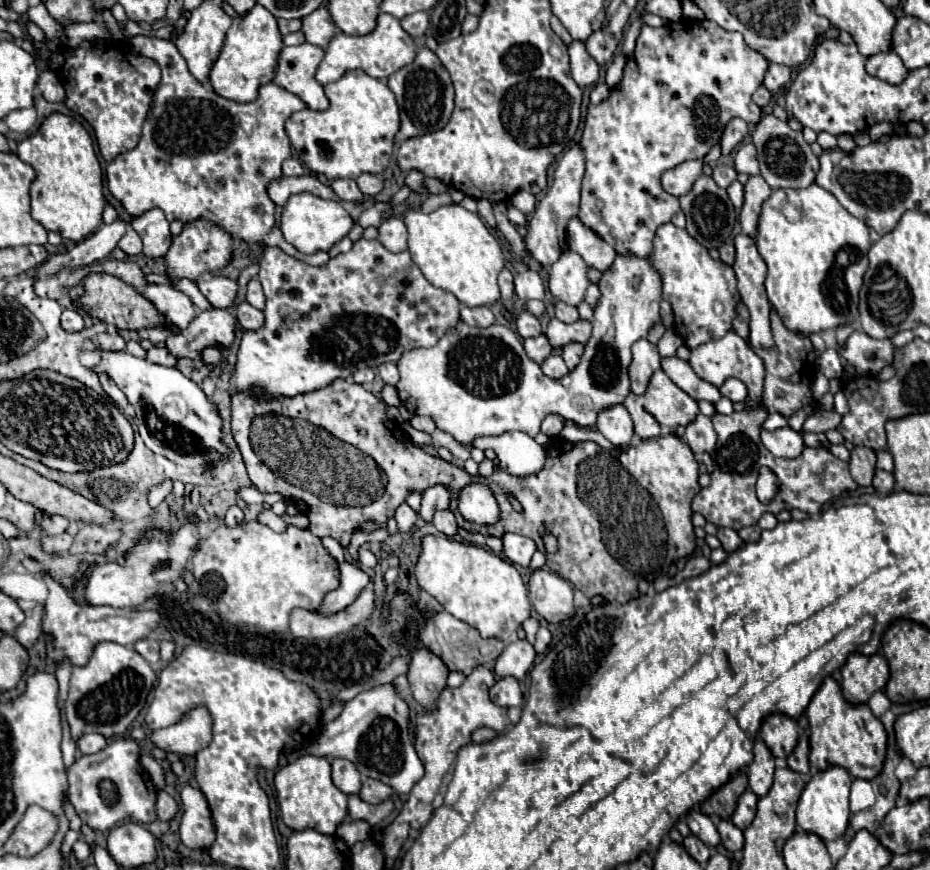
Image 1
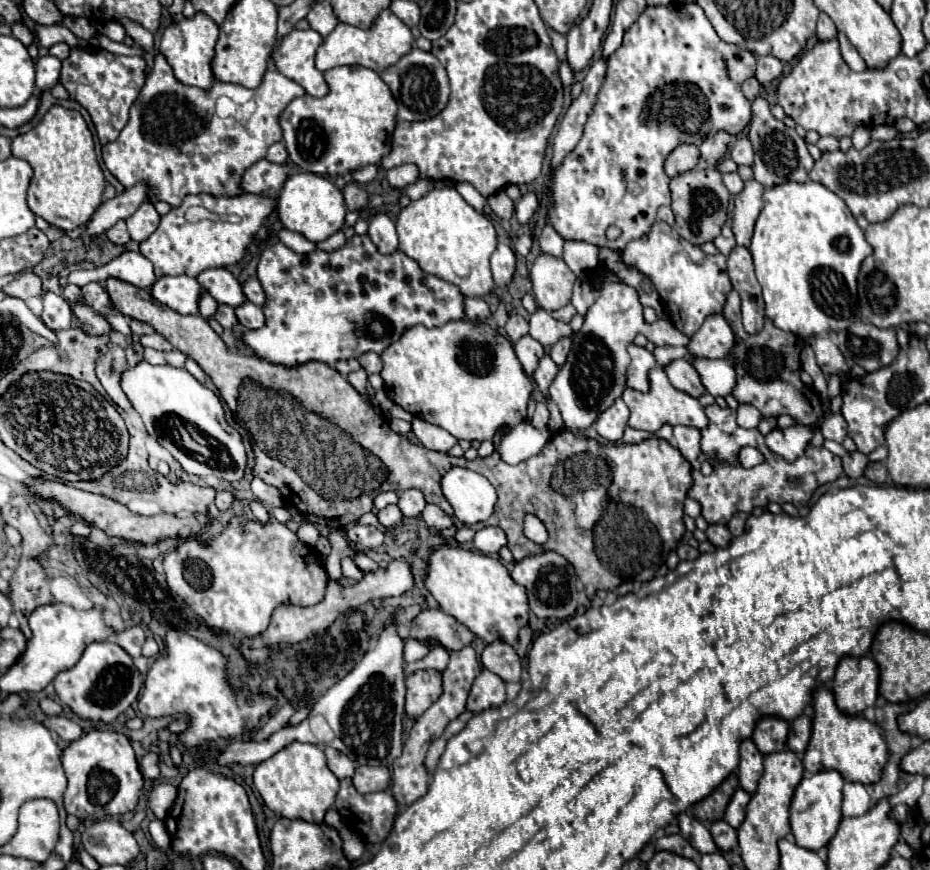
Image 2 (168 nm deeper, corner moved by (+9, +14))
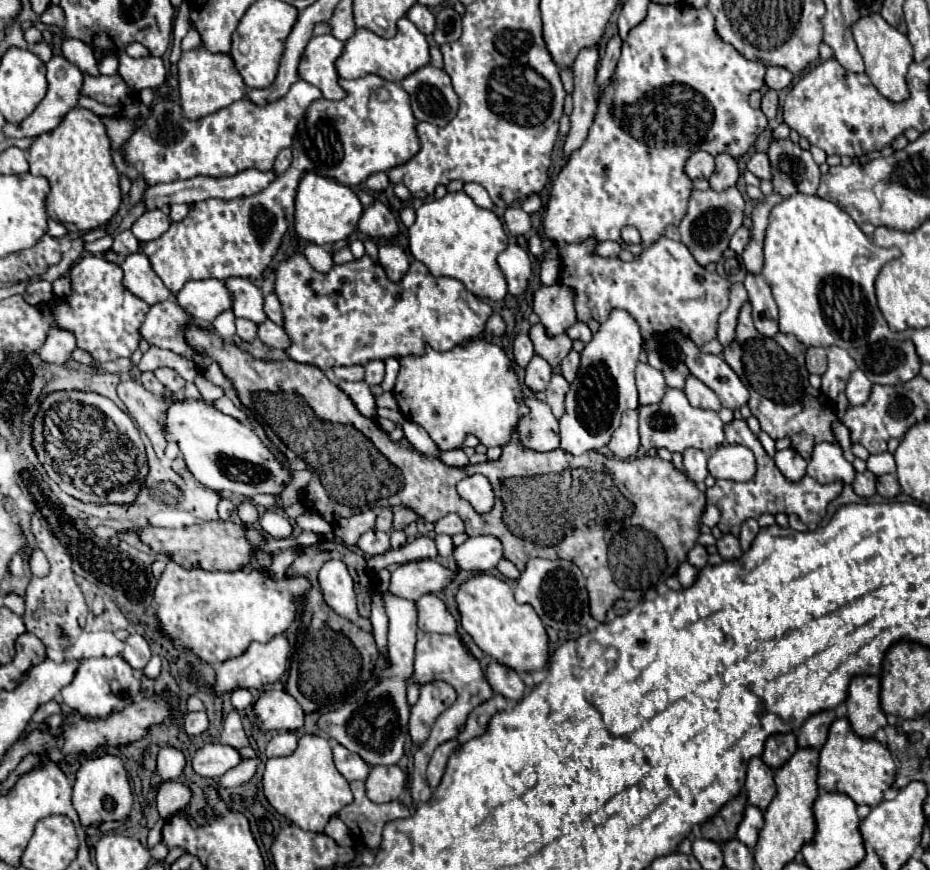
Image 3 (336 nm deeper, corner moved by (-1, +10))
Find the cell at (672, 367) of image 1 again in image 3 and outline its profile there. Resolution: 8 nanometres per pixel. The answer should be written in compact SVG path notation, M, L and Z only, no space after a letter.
M687 376L687 380L685 380L685 396L697 408L709 408L709 410L715 410L715 412L719 412L719 408L721 408L721 402L719 402L717 394L711 388L707 388L695 376Z

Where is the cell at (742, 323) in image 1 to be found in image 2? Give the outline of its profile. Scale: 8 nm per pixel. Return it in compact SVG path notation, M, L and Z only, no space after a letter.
M731 290L727 296L723 316L731 324L735 336L739 338L735 340L737 344L733 346L733 354L731 354L731 362L737 372L737 386L733 390L733 396L737 398L737 402L755 406L763 418L787 414L795 420L795 424L809 426L811 430L815 430L817 420L823 416L823 410L821 410L821 402L817 394L813 392L813 388L807 388L799 378L801 340L793 336L791 332L779 330L769 320L761 332L747 334L741 324L741 302L735 290Z

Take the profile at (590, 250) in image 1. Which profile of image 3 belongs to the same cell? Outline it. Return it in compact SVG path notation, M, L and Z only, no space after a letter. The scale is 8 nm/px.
M673 330L673 338L677 346L687 354L687 368L689 372L699 378L703 384L707 384L721 400L725 408L741 408L749 400L747 386L739 380L739 376L731 370L731 366L715 354L701 352L683 332Z

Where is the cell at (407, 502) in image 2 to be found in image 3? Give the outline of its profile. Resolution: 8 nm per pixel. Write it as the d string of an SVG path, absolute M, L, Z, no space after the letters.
M399 506L399 508L395 510L393 528L395 528L395 530L403 530L405 526L409 526L409 524L415 522L415 520L419 520L419 514L417 514L415 510L411 510L411 508L407 508L407 506Z

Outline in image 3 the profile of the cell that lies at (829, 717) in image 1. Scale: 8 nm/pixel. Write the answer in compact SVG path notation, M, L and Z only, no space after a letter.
M837 718L829 728L829 738L821 748L817 784L825 790L835 790L851 796L855 804L879 804L883 792L895 782L895 760L889 748L875 738L857 736L847 718Z

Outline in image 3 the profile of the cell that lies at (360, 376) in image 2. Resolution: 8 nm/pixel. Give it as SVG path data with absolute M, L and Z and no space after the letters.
M365 380L361 382L339 382L337 384L343 392L349 394L349 398L355 402L355 406L359 406L359 412L363 416L369 416L369 418L375 418L377 414L377 404L375 404L375 396L369 388L369 384Z

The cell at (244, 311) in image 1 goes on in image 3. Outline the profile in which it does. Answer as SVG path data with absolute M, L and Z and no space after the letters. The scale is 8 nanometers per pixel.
M265 320L265 322L259 324L257 336L261 338L261 342L265 342L267 346L273 346L273 348L285 350L289 346L289 338L287 338L285 330L281 326L277 326L275 322L271 322L271 320Z

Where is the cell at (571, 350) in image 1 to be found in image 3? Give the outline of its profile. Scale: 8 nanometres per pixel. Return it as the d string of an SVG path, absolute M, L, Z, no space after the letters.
M571 350L563 362L561 362L561 374L567 378L567 382L573 382L577 376L577 368L579 368L579 352Z

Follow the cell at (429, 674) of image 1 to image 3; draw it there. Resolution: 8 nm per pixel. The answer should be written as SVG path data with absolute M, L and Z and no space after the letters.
M443 680L429 682L421 688L419 700L415 706L411 706L411 718L409 718L409 734L413 742L423 744L427 740L427 734L431 726L435 724L435 718L447 710L457 698L457 692L451 684Z

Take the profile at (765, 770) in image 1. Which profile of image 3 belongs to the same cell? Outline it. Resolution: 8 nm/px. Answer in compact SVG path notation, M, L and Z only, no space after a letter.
M759 756L749 760L747 766L747 798L749 804L765 810L775 796L775 782L773 782L773 768L769 768Z

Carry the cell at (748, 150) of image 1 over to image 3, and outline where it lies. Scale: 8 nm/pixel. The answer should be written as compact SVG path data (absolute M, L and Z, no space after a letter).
M755 152L751 154L749 162L747 162L747 170L753 172L757 178L771 178L771 168L769 168L769 158L765 152Z

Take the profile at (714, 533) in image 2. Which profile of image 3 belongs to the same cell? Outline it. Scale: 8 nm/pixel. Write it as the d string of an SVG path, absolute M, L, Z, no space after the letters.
M725 534L717 540L717 550L721 554L723 560L731 560L731 558L739 558L741 552L741 546L739 546L739 540L733 536L733 534Z

